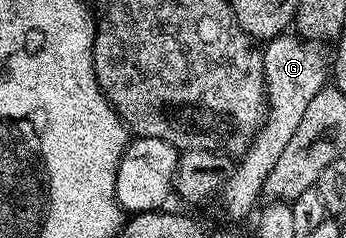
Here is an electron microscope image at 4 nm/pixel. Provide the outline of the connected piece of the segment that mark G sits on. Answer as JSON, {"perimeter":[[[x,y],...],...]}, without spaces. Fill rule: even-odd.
{"perimeter":[[[285,33],[269,40],[262,49],[265,95],[268,106],[263,126],[255,135],[246,154],[239,158],[220,192],[227,215],[242,219],[249,215],[263,194],[265,179],[294,135],[306,108],[316,93],[327,84],[330,69],[323,48],[299,36]]]}

